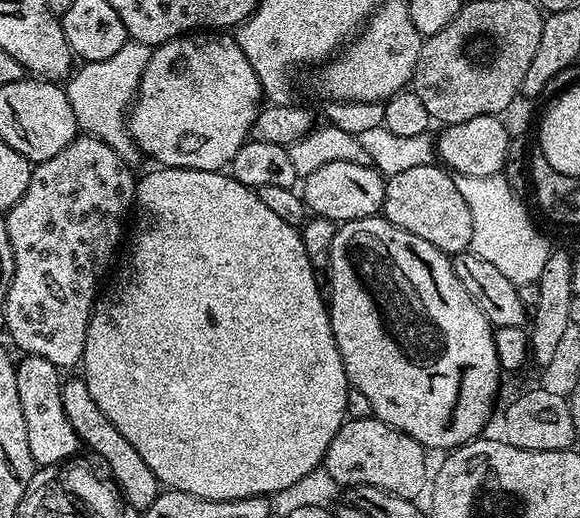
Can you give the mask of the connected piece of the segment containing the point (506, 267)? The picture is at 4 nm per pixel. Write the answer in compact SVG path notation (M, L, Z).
M452 172L455 189L463 193L467 209L471 209L471 241L469 250L483 261L495 265L507 281L515 284L536 283L547 265L551 244L541 236L539 228L533 224L529 211L524 207L522 196L516 195L508 185L504 174L491 177L467 177L467 173Z

